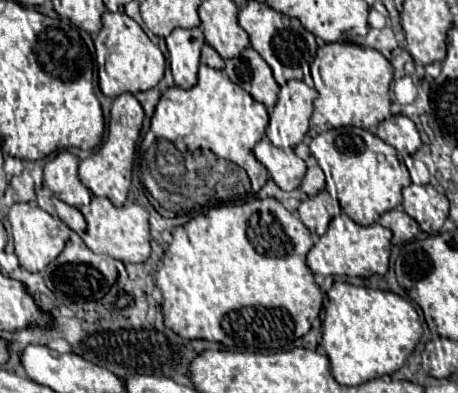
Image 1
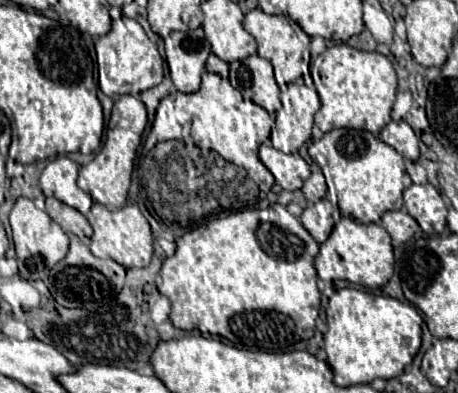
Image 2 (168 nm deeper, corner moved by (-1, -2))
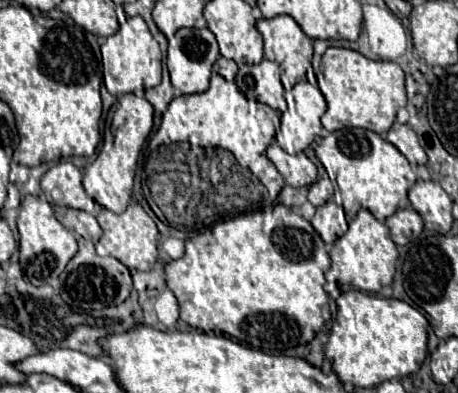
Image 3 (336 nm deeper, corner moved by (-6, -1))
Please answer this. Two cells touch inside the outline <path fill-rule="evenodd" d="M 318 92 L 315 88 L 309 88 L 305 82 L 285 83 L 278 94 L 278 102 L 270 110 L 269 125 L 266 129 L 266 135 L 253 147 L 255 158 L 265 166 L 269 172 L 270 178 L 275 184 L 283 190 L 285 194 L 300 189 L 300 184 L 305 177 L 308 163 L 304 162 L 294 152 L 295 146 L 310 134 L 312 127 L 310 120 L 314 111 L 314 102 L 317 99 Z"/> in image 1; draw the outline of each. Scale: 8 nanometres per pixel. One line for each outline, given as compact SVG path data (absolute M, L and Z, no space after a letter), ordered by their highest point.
M305 82L285 83L278 94L278 102L270 110L266 135L281 150L294 149L310 134L310 120L318 92Z
M264 135L253 147L253 152L269 172L270 178L285 194L300 189L308 163L299 158L294 149L281 150Z

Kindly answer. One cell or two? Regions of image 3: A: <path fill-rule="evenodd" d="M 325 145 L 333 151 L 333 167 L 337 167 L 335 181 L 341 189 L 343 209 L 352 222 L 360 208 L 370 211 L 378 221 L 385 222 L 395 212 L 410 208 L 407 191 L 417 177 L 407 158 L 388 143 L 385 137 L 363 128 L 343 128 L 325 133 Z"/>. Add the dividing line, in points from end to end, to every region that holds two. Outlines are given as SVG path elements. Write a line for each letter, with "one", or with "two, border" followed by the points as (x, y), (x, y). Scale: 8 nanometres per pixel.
A: one

